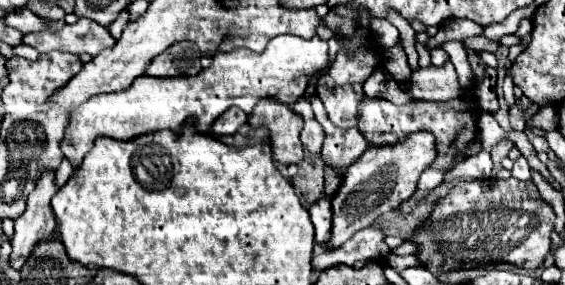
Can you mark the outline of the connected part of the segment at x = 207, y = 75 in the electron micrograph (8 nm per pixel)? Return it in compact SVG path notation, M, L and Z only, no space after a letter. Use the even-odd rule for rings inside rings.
M280 34L278 38L272 38L266 50L260 54L248 48L218 52L212 58L212 64L196 76L154 78L144 74L134 78L130 88L122 92L98 94L78 106L70 114L70 126L66 130L66 142L62 142L62 152L66 158L72 160L74 166L78 166L84 154L94 144L96 136L130 140L138 134L164 128L180 132L180 126L188 116L196 116L198 130L208 132L212 122L230 106L238 106L240 110L250 114L256 102L264 96L278 96L282 102L292 106L306 96L312 76L328 66L328 44L320 36L306 40L300 36Z

